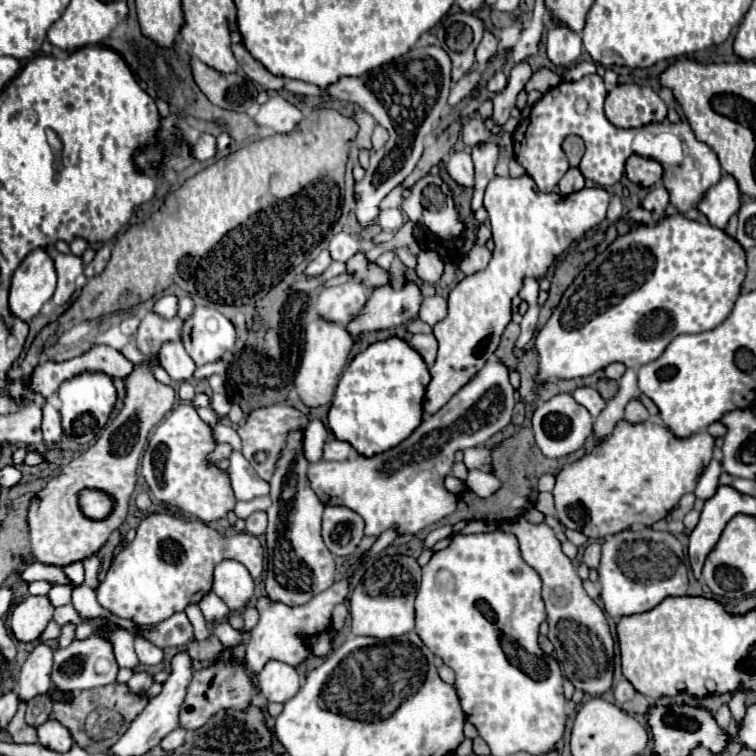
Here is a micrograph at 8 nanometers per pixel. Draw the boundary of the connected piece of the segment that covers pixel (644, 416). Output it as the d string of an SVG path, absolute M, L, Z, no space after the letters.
M634 398L634 400L630 400L630 402L628 402L628 406L626 406L624 420L628 420L630 424L646 422L646 420L648 420L648 410L642 406L642 402L638 402L638 400Z

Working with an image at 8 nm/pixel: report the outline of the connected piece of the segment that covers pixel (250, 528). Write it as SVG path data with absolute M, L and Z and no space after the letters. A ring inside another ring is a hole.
M252 512L246 518L246 532L254 536L262 536L266 532L266 512Z

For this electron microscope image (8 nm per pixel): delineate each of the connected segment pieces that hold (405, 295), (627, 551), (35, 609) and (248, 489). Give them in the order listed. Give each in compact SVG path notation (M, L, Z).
M406 282L400 290L394 290L392 286L380 286L372 292L356 320L348 324L348 330L352 330L352 336L356 336L366 330L386 330L408 324L418 316L422 300L424 296L420 286L414 282Z
M634 526L604 538L598 578L602 584L600 598L612 618L648 612L664 598L686 596L688 592L688 574L680 540L672 532L648 526Z
M28 596L14 608L10 616L10 628L14 638L18 638L20 642L38 640L52 620L52 614L54 606L48 596Z
M232 450L228 464L228 478L230 486L234 490L236 500L252 500L256 496L268 494L268 482L256 478L256 472L248 464L248 460L242 456L242 452Z

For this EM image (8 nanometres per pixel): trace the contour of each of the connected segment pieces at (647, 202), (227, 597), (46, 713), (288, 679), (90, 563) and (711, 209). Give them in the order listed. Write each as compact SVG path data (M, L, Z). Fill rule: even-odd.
M664 186L652 188L652 192L642 200L642 208L646 208L648 212L652 212L656 216L662 216L666 206L668 206L668 192Z
M222 560L214 568L212 592L220 596L230 610L240 610L254 594L254 582L246 566L236 560Z
M40 694L36 698L32 698L28 702L26 708L26 722L34 728L38 728L40 724L44 724L46 720L50 720L52 716L52 698L48 694Z
M270 660L264 666L264 670L258 676L258 682L266 700L280 702L280 704L290 700L300 688L298 672L292 666L278 662L278 660Z
M96 555L84 560L85 580L86 585L91 588L99 586L98 570L100 569L101 561L96 558Z
M724 174L718 184L714 184L698 204L698 210L708 218L708 222L720 230L726 230L728 220L740 208L740 190L730 174Z

